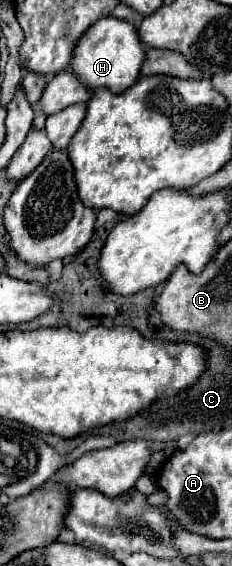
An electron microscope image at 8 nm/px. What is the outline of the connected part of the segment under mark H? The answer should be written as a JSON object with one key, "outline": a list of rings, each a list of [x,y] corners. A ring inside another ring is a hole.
{"outline":[[[106,16],[94,22],[94,26],[82,34],[78,46],[74,46],[74,62],[70,64],[70,72],[76,74],[88,90],[110,88],[110,92],[120,94],[140,78],[142,60],[144,48],[136,34],[136,28],[126,20]]]}

